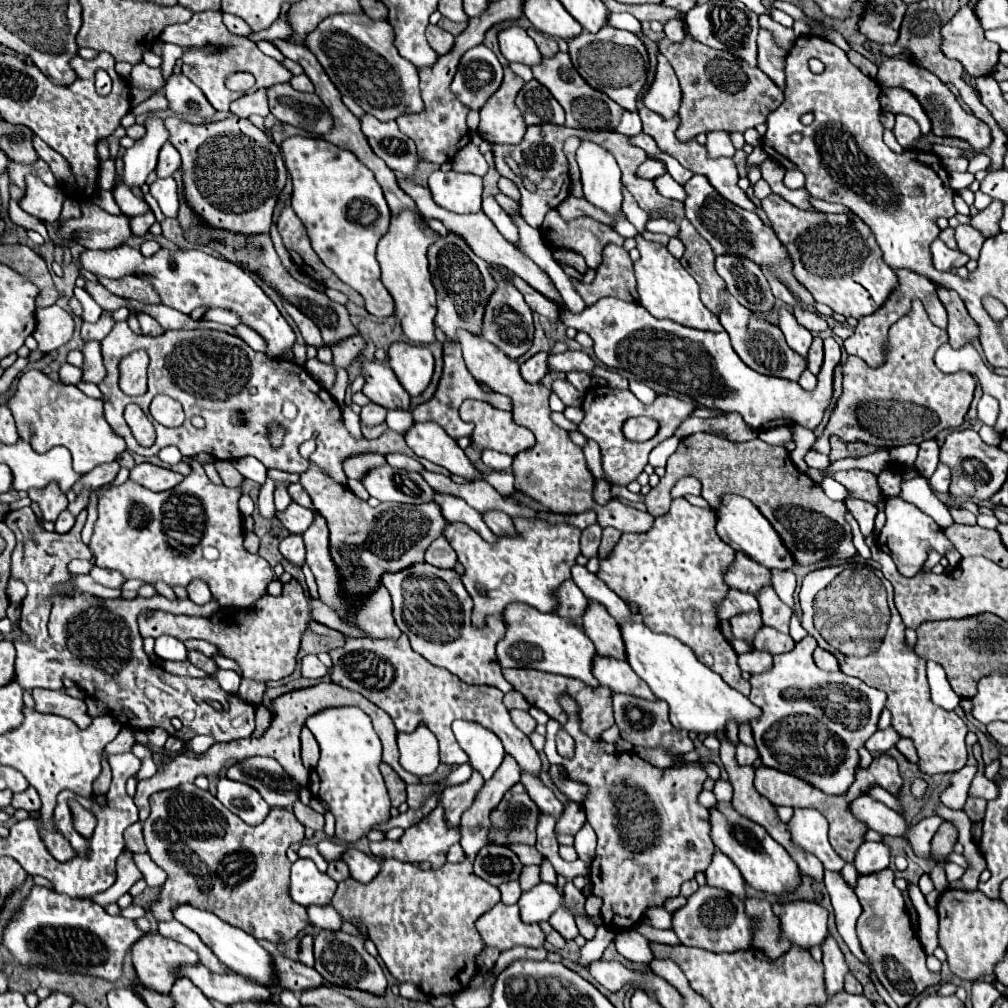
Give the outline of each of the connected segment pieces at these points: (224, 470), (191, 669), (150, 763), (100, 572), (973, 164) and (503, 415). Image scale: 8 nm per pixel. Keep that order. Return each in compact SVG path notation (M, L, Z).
M216 461L214 465L216 465L216 471L218 471L218 475L220 475L220 479L222 479L224 485L228 485L228 487L242 485L244 477L238 475L238 471L234 469L232 463L228 463L228 461Z
M188 659L184 661L178 661L178 663L172 663L172 661L164 661L162 667L168 671L168 673L174 673L174 675L188 675L188 677L206 677L204 671L196 669Z
M148 755L148 757L142 759L142 767L140 767L140 771L138 771L138 779L148 779L148 777L152 777L154 773L156 773L156 763L154 763L152 755Z
M94 567L92 569L92 579L104 587L112 587L112 589L120 589L126 581L126 577L122 577L118 571L110 571L110 569L100 569L100 567Z
M975 154L971 159L968 160L967 171L975 174L981 170L988 170L991 165L991 160L984 154Z
M464 401L460 407L460 417L466 423L474 423L472 445L482 449L494 449L506 455L516 455L534 445L534 435L516 425L508 411L494 409L482 401Z

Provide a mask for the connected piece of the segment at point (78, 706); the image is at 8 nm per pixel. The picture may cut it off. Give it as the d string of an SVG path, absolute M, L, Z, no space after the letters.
M34 688L32 697L36 703L36 711L40 713L54 713L66 719L72 719L80 729L86 729L92 719L86 713L86 703L82 699L74 699L66 693L66 689L49 690Z

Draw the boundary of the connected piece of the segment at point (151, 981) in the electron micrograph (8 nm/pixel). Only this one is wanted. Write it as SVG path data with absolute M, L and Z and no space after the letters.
M144 935L132 945L132 963L140 981L156 991L168 993L174 977L172 967L176 963L198 963L198 955L184 945L156 935Z

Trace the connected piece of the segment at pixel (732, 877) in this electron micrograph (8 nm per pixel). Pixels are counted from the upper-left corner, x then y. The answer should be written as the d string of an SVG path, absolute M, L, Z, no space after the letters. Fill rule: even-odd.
M718 849L714 851L708 871L704 875L706 875L706 881L710 887L720 887L732 895L746 897L744 879L740 875L738 867L726 855L722 855L722 851L718 851Z

